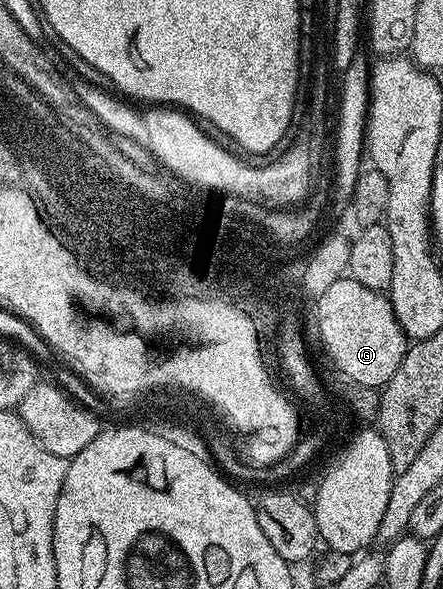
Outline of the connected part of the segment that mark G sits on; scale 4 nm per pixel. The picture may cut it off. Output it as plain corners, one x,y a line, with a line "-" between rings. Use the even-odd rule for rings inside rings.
354,278
335,280
336,285
321,299
321,328
329,344
333,359
345,374
356,378
361,388
380,388
395,376
403,364
407,339
388,297
382,291
363,288

